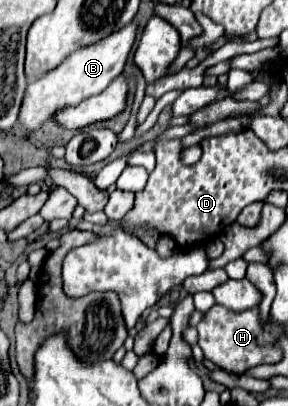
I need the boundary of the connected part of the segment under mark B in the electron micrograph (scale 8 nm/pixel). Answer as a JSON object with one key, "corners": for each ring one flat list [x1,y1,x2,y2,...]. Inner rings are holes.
{"corners":[[134,18,132,24,126,24,120,28,120,32,106,36,106,40,100,40,100,44,90,44,88,48,78,48,60,64,60,68,54,68,52,72,44,74,42,78,36,78,28,84,26,96,20,108,20,122,24,128,40,128,44,122,48,122,54,112,58,112,64,106,76,106,80,100,86,100,88,96,98,94,104,90,116,76,122,74,126,58,134,46,138,32,138,20]]}

